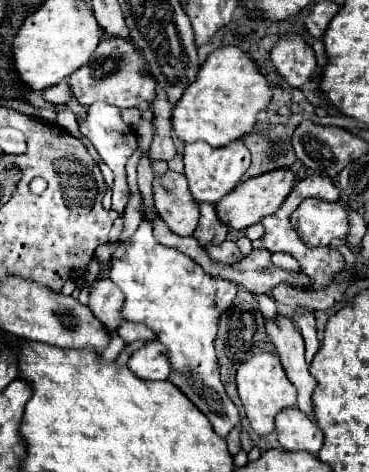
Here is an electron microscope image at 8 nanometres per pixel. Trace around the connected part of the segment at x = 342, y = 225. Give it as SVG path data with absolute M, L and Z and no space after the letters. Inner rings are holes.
M302 200L290 214L290 224L306 246L328 246L334 238L348 236L348 212L338 202Z

